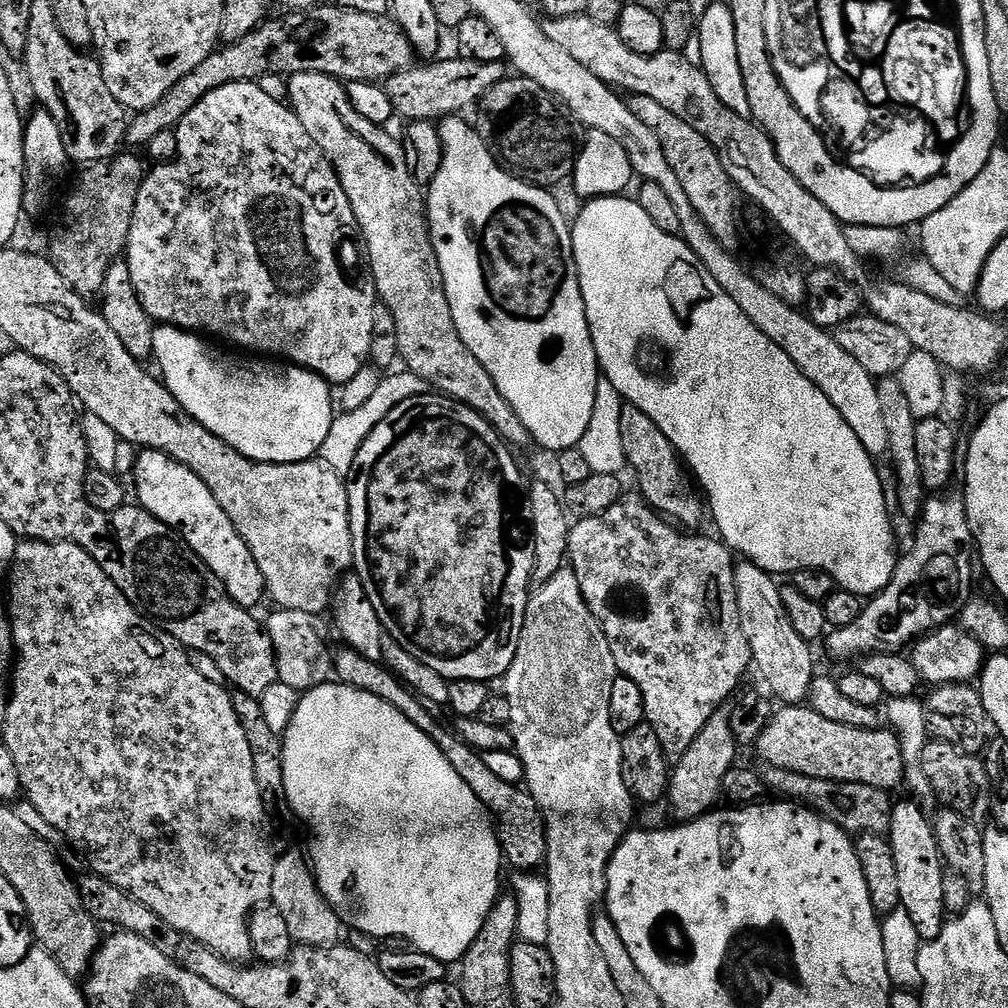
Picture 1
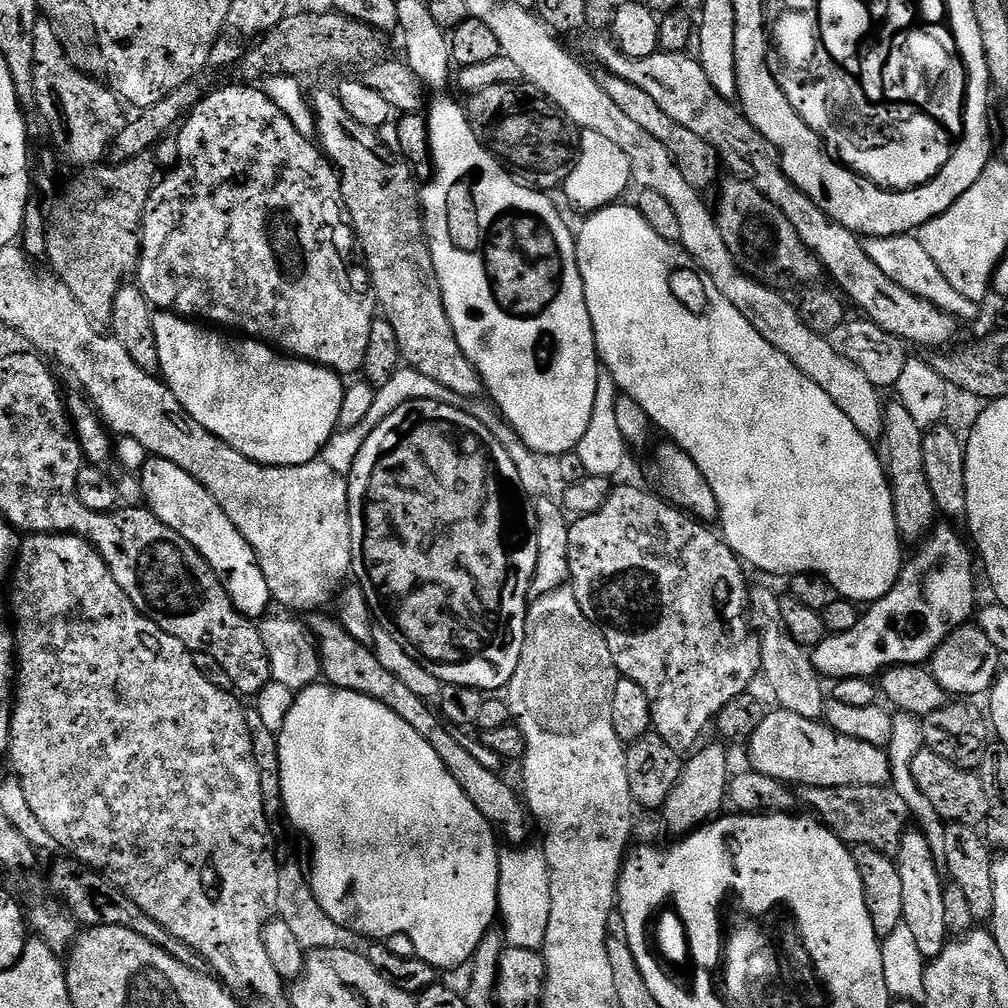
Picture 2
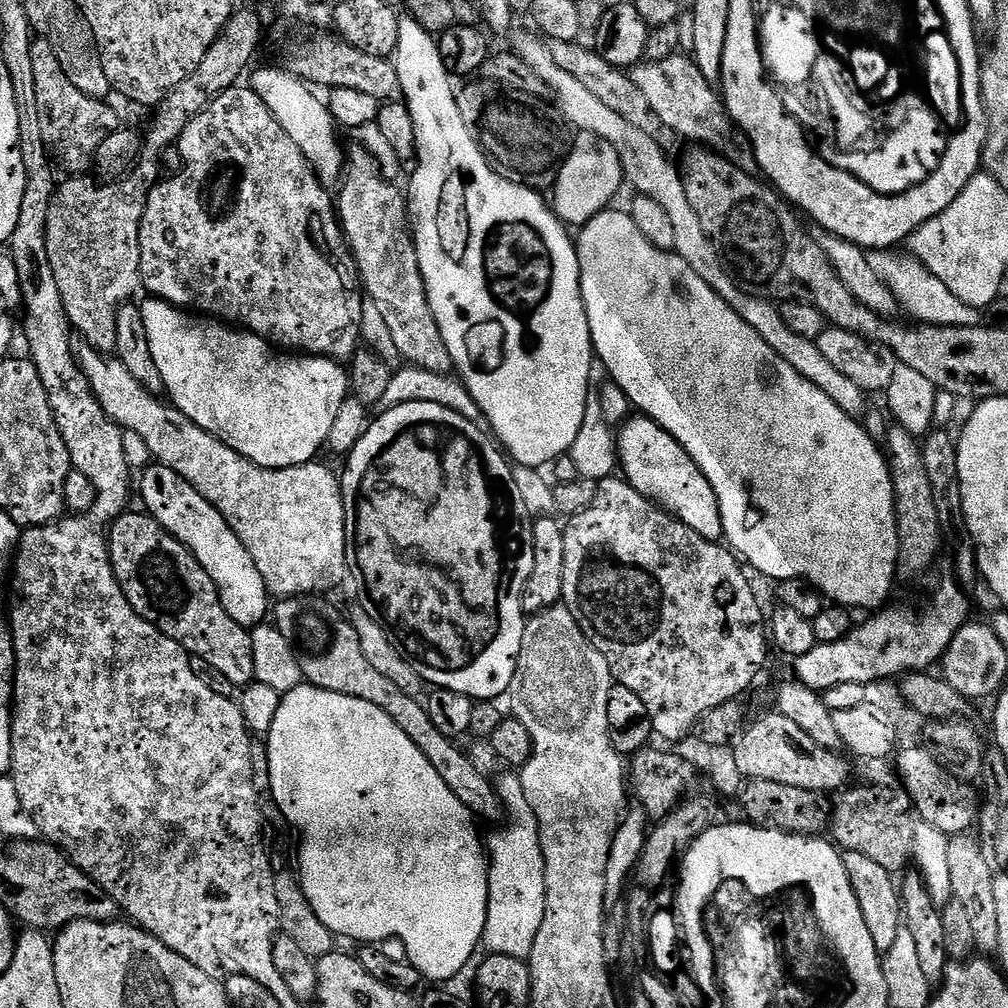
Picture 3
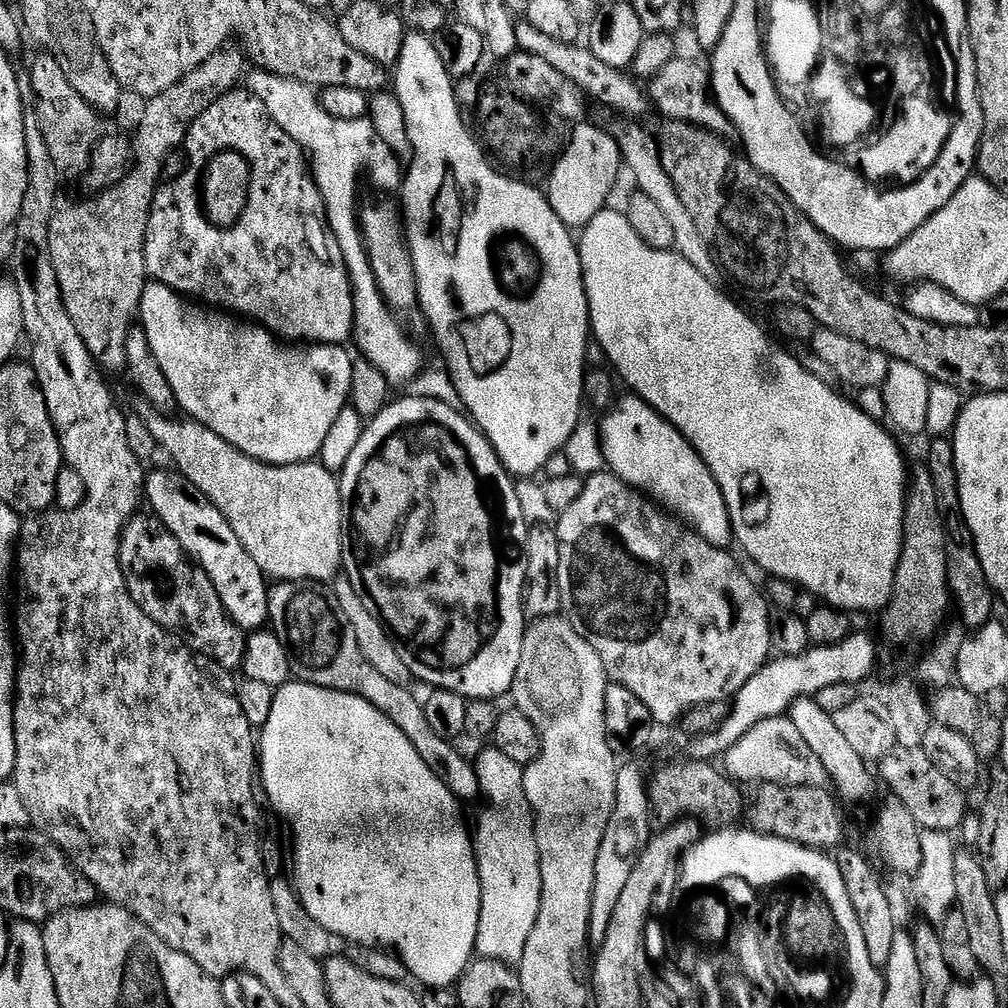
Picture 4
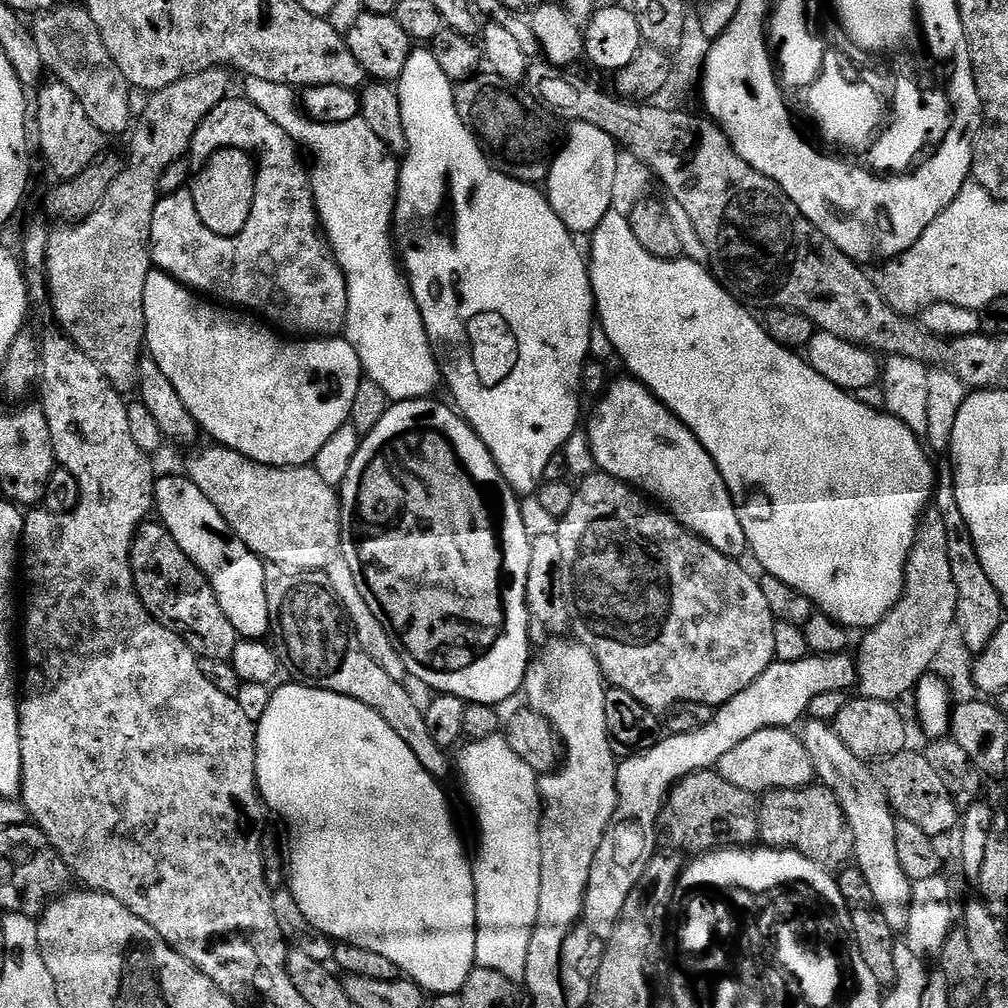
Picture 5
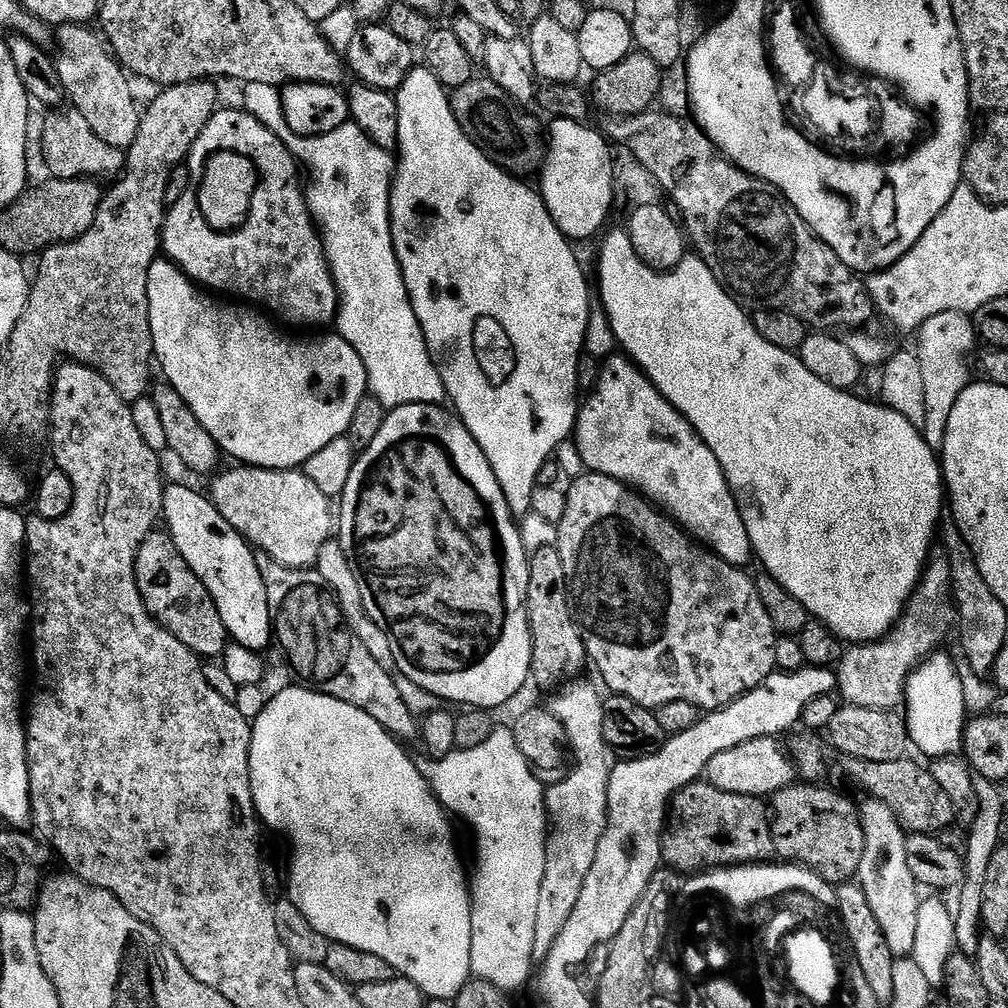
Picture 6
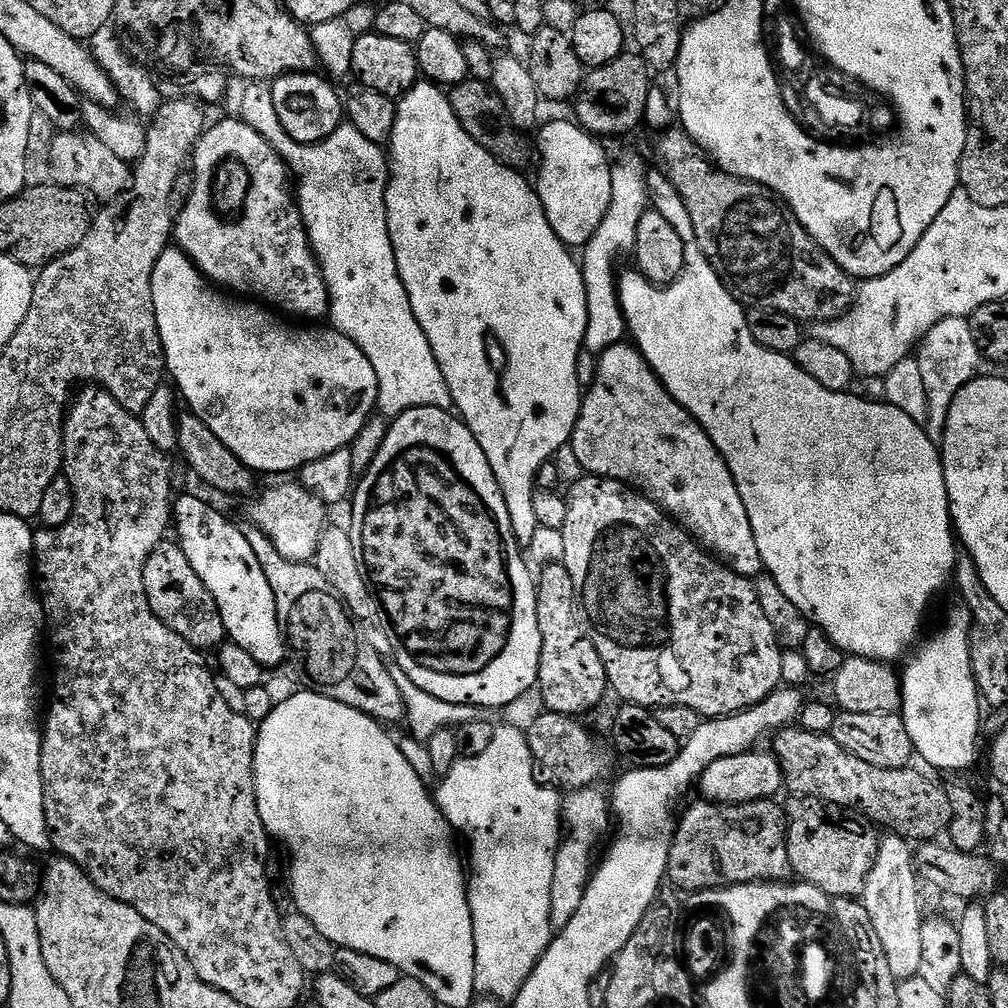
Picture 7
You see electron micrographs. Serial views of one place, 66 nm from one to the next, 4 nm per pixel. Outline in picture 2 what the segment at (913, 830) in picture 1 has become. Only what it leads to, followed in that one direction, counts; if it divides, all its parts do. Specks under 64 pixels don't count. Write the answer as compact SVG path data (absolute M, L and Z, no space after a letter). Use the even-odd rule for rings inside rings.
M905 831L904 837L900 839L900 849L894 853L894 859L898 866L898 875L902 878L903 924L912 931L914 939L918 942L918 950L922 950L925 961L929 961L942 954L944 945L950 939L946 926L944 897L946 880L942 875L941 865L937 864L934 858L934 850L930 850L930 842L926 842L923 831L912 831Z

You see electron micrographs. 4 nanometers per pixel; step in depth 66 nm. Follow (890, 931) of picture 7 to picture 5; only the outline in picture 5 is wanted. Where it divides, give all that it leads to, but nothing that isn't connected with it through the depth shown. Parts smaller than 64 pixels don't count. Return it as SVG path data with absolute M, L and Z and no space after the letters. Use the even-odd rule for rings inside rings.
M805 719L798 735L806 746L806 754L810 754L815 779L823 787L829 788L834 798L838 798L846 814L852 831L854 864L870 886L872 901L892 927L893 933L903 933L908 927L908 907L912 901L914 881L902 870L902 862L898 862L897 817L893 813L885 785L881 781L879 784L875 774L868 769L871 767L860 760L858 754L853 754L842 738L838 738L835 727L829 721Z

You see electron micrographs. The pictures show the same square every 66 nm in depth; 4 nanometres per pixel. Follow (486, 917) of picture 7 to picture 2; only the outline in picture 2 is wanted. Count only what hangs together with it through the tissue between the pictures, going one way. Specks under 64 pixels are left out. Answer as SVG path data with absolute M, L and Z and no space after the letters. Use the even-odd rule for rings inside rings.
M520 846L500 857L498 874L498 916L504 920L502 935L507 947L543 949L546 926L550 922L550 870L543 847Z

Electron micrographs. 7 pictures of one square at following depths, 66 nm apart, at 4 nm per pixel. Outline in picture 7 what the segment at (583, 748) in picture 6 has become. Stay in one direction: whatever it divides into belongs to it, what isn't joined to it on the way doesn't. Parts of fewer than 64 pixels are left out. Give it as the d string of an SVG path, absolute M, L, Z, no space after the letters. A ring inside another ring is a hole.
M593 786L590 788L577 788L575 790L569 791L567 793L566 799L563 801L562 804L562 820L563 823L566 825L566 835L563 839L560 840L558 847L556 849L556 857L553 859L552 862L552 885L550 886L550 906L552 907L552 926L553 929L559 930L566 926L566 922L570 922L570 918L574 914L574 910L578 910L578 906L582 902L582 894L584 893L584 888L588 884L588 877L590 873L593 871L594 868L594 860L592 864L592 847L596 844L596 835L599 834L600 831L603 830L604 827L609 827L610 824L610 800L607 795L604 796L600 793L601 789L599 787Z

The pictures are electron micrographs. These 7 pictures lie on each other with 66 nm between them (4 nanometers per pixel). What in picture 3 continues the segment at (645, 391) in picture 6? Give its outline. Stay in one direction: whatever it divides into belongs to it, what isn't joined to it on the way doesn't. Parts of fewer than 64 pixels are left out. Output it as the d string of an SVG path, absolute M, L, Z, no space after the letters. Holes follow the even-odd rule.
M643 414L629 415L619 425L616 450L623 479L634 490L638 490L638 494L651 500L668 515L681 520L686 526L690 526L690 530L702 534L707 540L724 540L722 514L718 506L718 494L714 494L714 486L710 486L706 474L702 474L688 451L662 426L658 426L658 422Z

